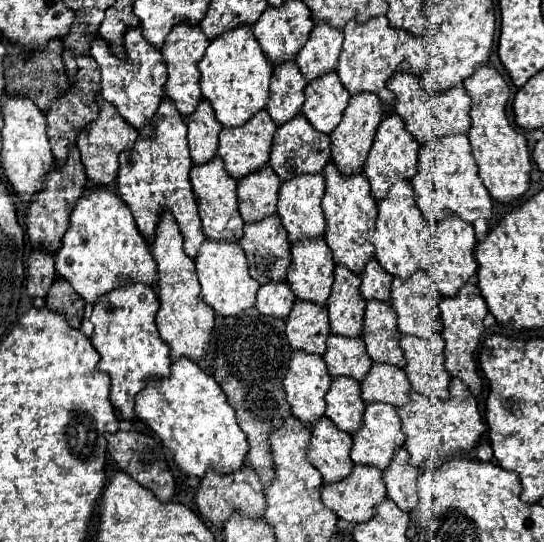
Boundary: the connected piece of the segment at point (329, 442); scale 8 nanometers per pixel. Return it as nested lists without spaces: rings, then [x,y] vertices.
[[[322,417],[312,425],[312,439],[308,447],[308,459],[322,473],[324,483],[338,483],[346,479],[354,467],[350,459],[352,437]]]

